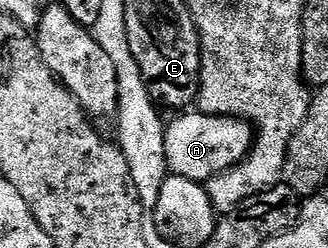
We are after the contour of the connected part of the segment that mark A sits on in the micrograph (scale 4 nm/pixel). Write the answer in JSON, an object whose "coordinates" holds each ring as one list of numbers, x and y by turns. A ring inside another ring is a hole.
{"coordinates":[[183,113,180,119,175,119,166,124,165,127,165,157,167,158,167,165,172,175,180,175,181,177,189,178,194,182,200,184,206,184,208,179,212,179,214,175,219,175,223,171,228,171,231,167,236,167,240,161,247,156,248,151,251,150,253,146,253,127,252,124,244,121,239,117,228,117,222,113,199,113,203,115,187,115,191,113]]}

